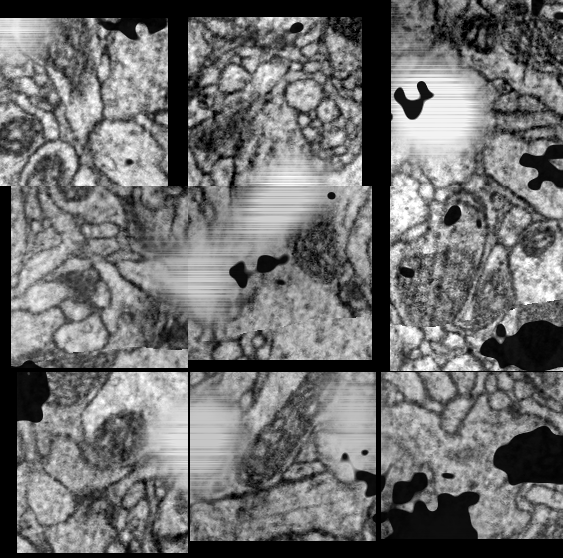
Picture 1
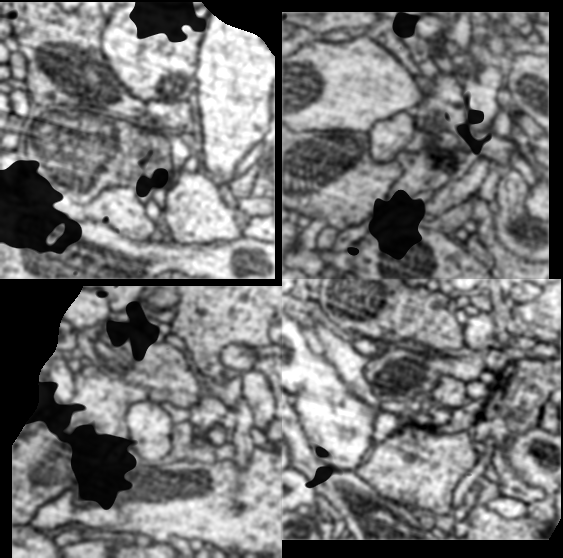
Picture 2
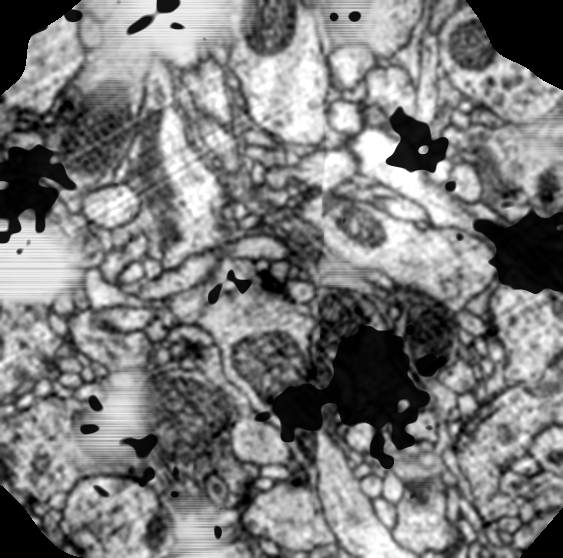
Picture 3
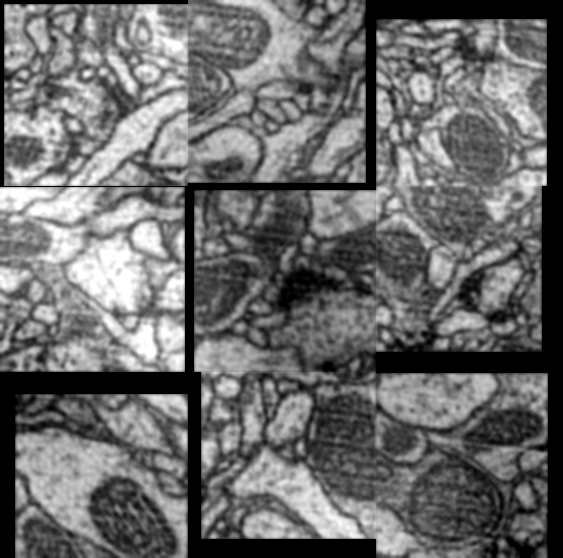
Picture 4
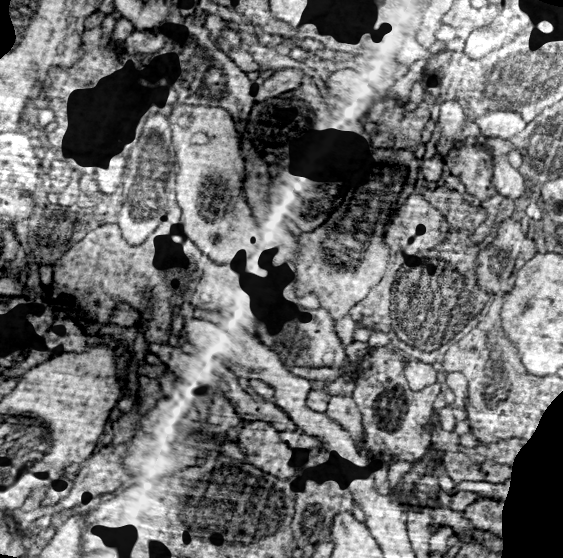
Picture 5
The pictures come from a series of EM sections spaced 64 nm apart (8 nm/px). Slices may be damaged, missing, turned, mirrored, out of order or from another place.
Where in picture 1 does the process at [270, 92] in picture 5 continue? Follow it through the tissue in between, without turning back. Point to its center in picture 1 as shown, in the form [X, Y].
[232, 77]

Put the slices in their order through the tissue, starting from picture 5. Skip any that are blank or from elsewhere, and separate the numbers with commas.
5, 4, 3, 2, 1

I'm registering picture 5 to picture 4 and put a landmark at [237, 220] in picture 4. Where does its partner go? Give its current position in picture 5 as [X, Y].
[209, 30]

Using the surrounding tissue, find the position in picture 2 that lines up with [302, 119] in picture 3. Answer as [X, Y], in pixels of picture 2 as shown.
[386, 90]

